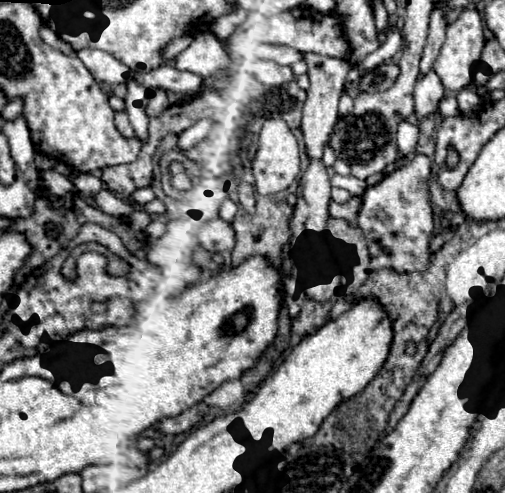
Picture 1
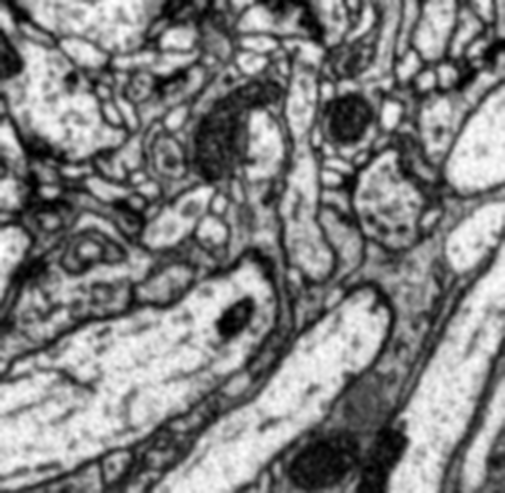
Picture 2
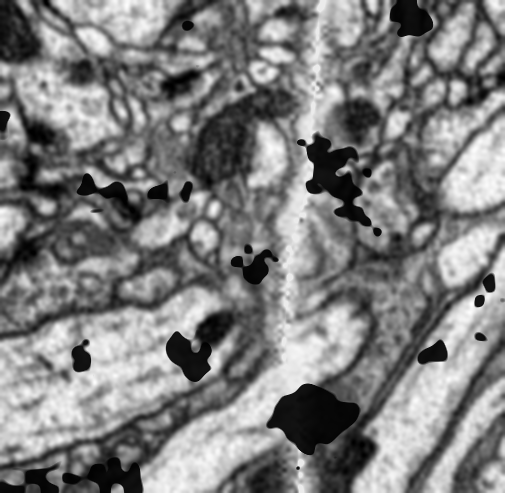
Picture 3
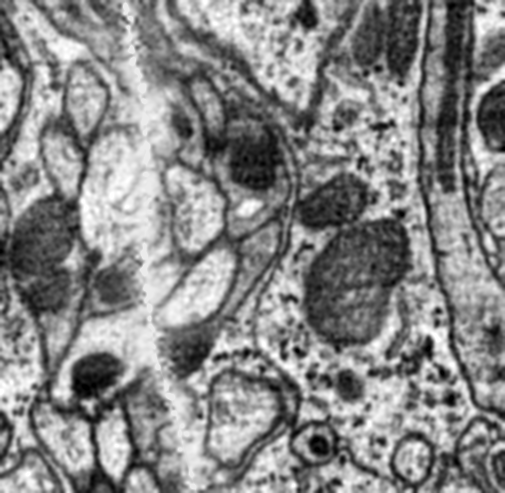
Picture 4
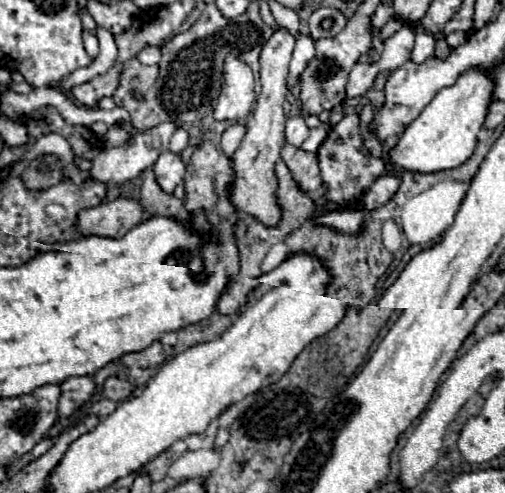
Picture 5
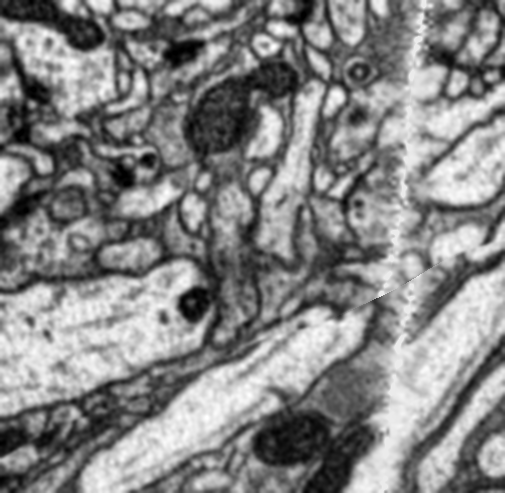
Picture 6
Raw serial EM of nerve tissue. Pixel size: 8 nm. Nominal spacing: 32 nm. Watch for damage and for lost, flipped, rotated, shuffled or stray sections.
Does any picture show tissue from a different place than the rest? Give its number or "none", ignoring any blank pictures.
4

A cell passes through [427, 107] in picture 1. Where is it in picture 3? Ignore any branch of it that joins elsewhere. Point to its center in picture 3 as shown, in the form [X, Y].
[422, 76]

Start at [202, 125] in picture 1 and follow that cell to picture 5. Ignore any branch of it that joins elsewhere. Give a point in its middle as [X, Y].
[152, 56]

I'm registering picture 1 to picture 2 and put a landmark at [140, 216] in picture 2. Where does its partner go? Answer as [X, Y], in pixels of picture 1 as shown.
[144, 233]

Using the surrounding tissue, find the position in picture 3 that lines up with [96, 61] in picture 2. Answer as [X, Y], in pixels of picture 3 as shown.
[110, 52]

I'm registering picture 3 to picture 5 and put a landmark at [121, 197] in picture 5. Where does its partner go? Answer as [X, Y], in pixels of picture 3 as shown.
[156, 267]

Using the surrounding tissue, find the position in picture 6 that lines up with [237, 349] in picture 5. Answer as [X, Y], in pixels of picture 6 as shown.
[258, 370]

